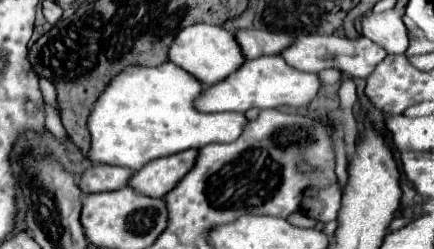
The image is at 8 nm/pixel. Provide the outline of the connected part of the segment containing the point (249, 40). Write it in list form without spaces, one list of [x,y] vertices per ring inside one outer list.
[[[240,30],[236,32],[236,38],[248,60],[266,54],[280,54],[294,42],[294,36],[282,36],[282,32],[266,30]]]

